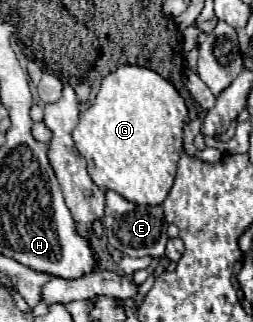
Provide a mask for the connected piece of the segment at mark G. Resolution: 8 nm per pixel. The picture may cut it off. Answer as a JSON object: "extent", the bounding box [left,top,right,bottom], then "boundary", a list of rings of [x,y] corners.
{"extent":[73,64,187,206],"boundary":[[[125,64],[103,78],[97,98],[73,130],[73,140],[99,188],[105,186],[133,204],[159,206],[175,180],[185,120],[187,104],[171,82],[149,68]]]}

